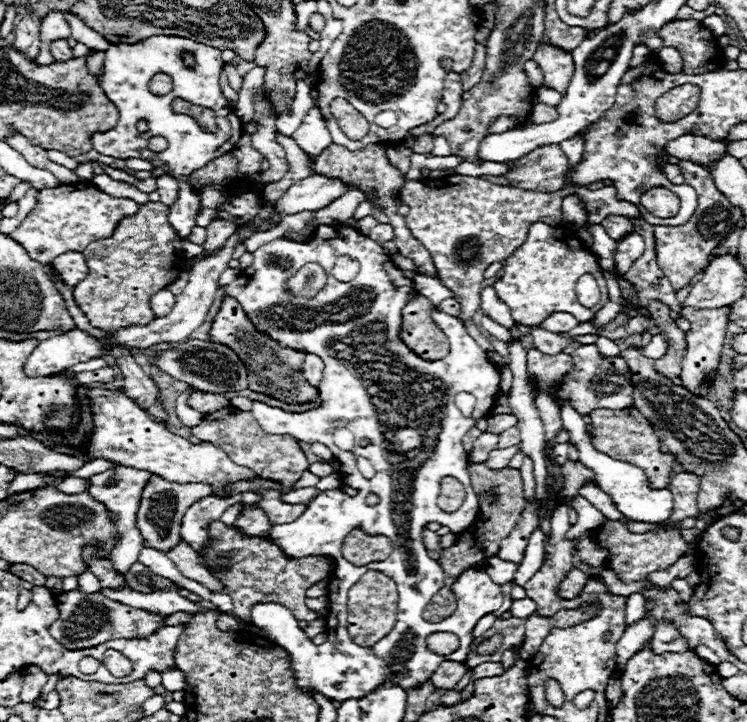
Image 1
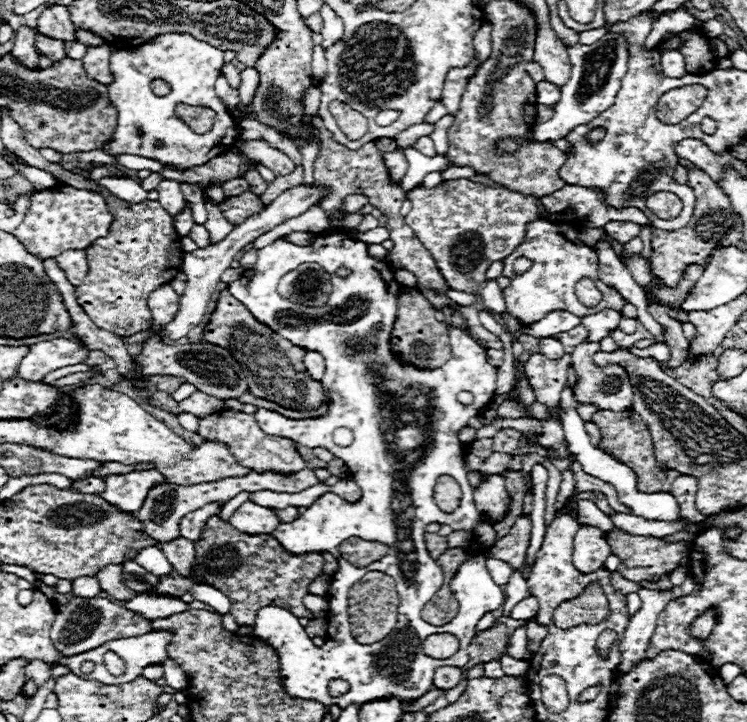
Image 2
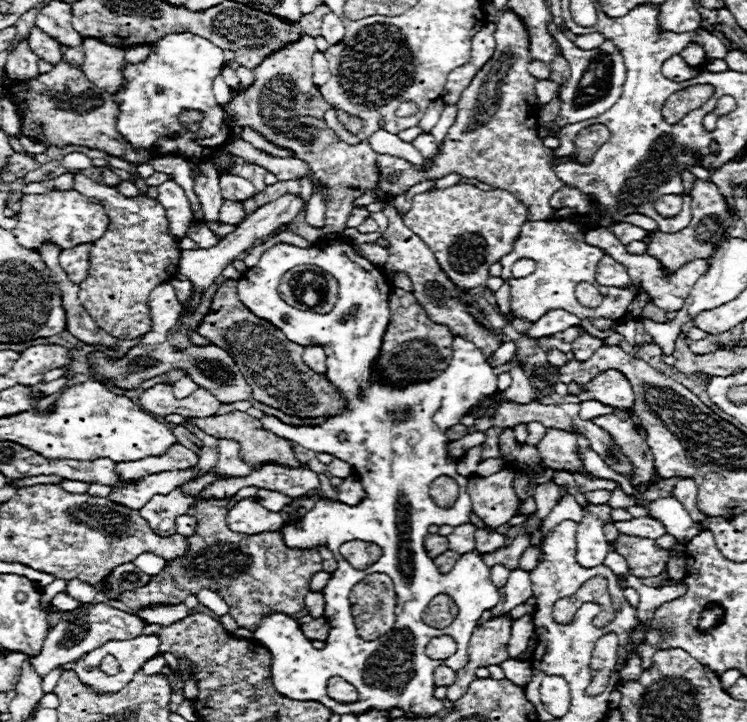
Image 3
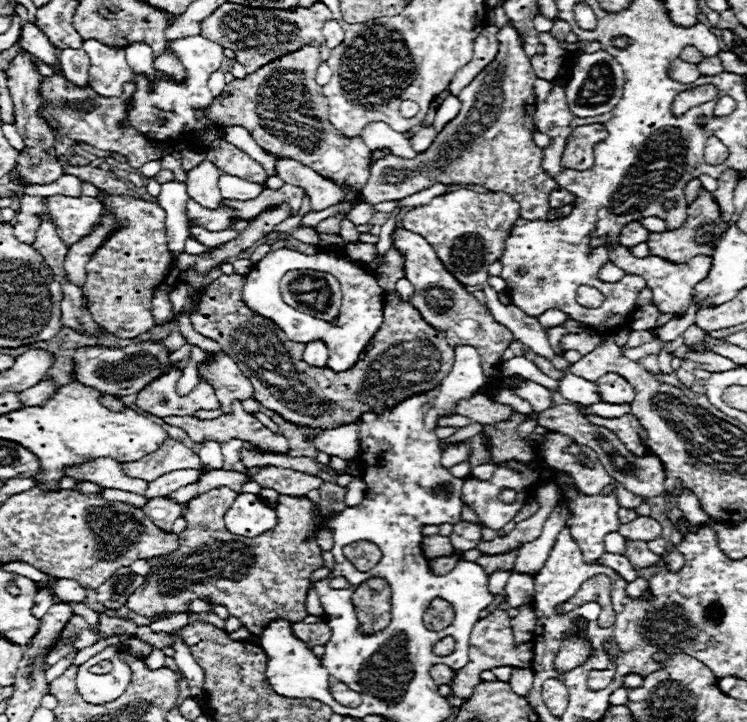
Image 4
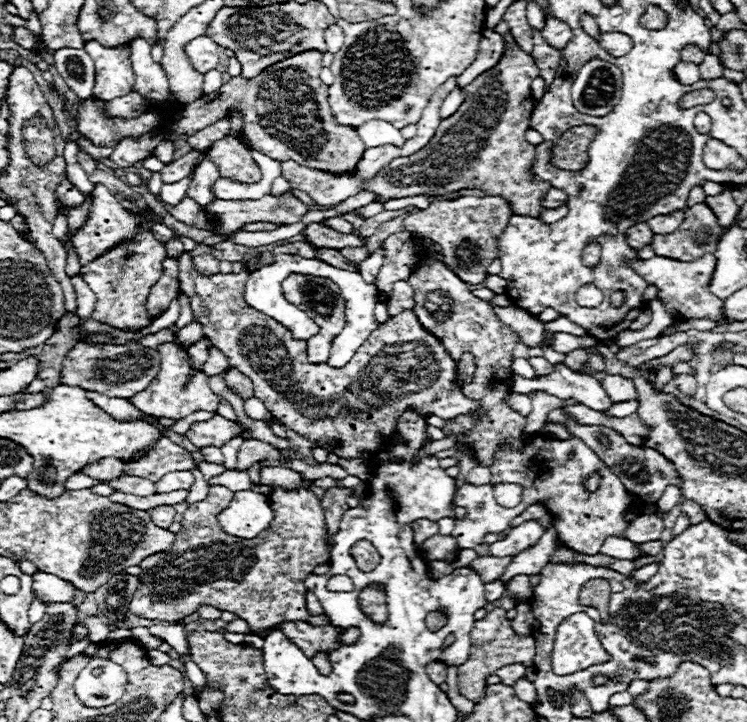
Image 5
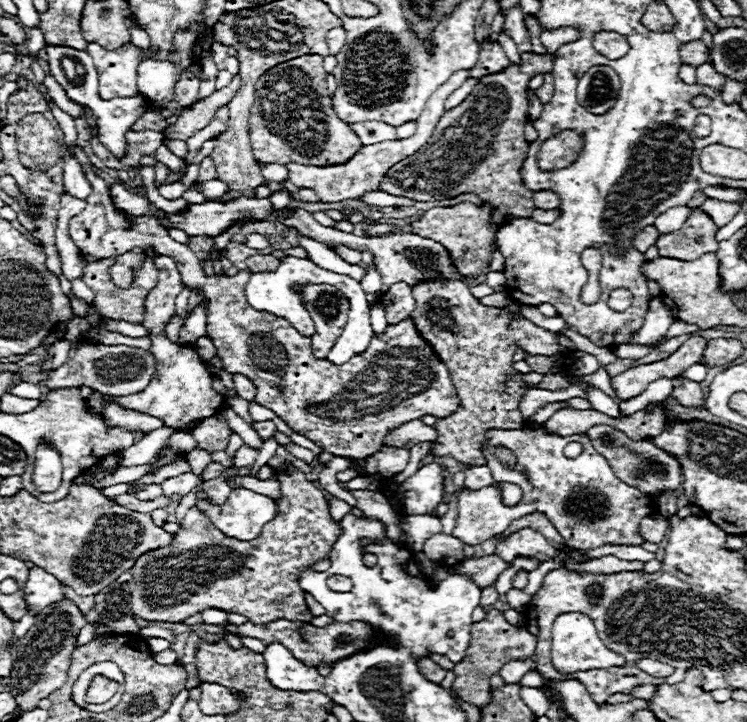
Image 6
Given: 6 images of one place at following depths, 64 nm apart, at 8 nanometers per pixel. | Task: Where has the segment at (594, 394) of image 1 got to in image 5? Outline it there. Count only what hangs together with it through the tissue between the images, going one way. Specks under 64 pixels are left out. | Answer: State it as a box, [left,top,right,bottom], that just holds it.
[554,332,636,402]

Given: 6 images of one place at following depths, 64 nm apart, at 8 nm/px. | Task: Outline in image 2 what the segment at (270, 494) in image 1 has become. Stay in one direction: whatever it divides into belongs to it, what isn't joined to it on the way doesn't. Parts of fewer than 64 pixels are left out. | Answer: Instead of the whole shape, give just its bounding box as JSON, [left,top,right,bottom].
[270,506,298,522]

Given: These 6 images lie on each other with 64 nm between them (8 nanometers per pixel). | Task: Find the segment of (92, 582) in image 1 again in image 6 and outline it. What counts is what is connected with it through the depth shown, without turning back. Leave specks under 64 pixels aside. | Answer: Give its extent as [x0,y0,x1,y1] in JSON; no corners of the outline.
[24,566,66,612]

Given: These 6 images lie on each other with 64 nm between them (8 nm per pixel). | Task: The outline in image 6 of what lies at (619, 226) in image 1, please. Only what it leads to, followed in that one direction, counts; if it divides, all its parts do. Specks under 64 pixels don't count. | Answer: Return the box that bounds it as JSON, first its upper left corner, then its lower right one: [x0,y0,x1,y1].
[632,226,660,252]

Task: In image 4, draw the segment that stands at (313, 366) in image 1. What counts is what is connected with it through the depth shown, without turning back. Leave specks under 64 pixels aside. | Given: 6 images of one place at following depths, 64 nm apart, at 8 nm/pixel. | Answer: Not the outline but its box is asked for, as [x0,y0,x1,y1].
[304,340,328,368]

